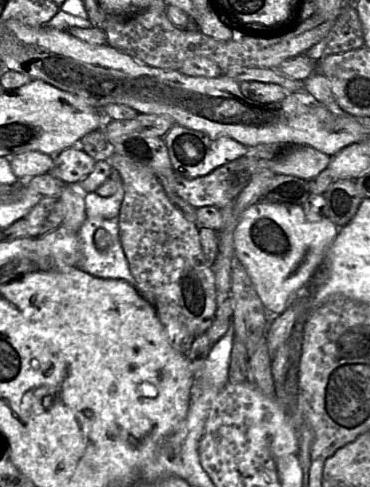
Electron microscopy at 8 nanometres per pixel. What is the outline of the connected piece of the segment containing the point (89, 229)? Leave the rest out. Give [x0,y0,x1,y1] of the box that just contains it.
[78,217,135,286]

